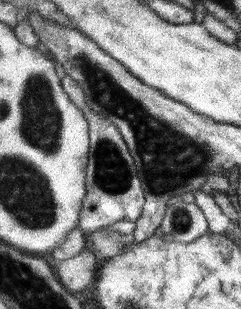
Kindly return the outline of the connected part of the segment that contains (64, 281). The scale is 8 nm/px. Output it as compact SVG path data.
M83 249L73 258L57 262L57 276L63 287L71 292L79 292L95 282L100 261L89 249Z

